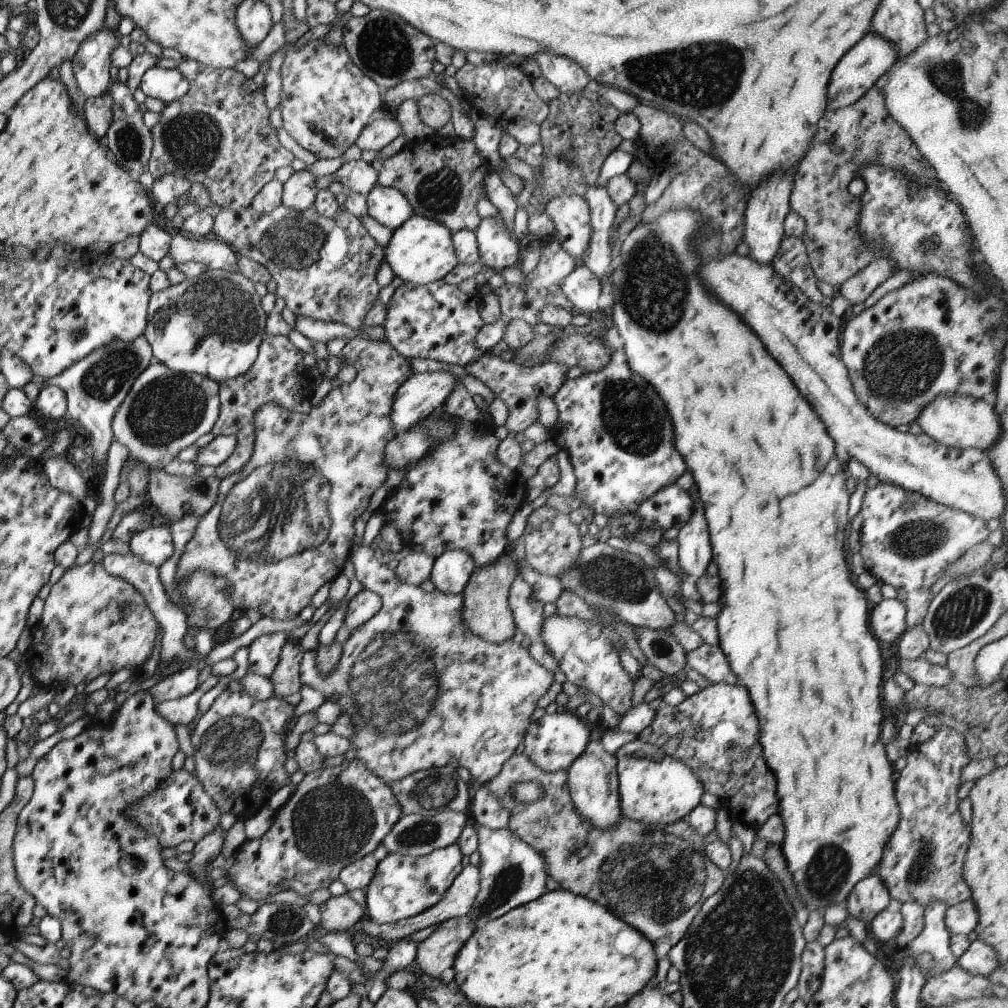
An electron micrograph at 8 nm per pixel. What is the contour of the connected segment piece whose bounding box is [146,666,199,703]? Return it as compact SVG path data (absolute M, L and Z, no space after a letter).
M189 666L166 676L154 686L151 686L146 692L150 698L159 703L160 701L169 701L172 699L184 698L196 690L197 676L199 670Z

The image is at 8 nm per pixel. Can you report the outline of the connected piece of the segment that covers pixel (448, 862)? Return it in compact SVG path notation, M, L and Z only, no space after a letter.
M455 843L421 857L388 853L378 862L371 882L364 889L365 916L376 924L395 923L428 910L444 896L451 882L459 875L461 859Z

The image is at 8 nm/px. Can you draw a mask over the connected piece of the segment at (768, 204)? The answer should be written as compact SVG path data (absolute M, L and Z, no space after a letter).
M793 172L787 175L775 174L773 178L762 181L748 196L744 211L743 242L749 248L747 256L753 262L770 264L775 258L775 252L779 248L779 242L784 234L783 220L790 212L789 194L792 190Z

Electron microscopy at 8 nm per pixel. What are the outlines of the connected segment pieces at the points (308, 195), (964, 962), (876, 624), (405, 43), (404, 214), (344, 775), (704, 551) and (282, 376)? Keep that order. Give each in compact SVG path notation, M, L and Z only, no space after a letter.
M305 168L293 172L282 184L280 204L294 211L303 211L312 206L318 192L315 179Z
M976 939L970 946L956 959L958 968L971 975L987 977L998 967L998 957L993 948Z
M896 599L881 600L869 610L869 628L881 642L892 643L904 634L905 606Z
M371 10L365 16L349 18L342 32L342 46L351 63L376 86L389 89L400 82L427 77L431 73L435 42L395 14Z
M377 184L365 198L366 214L387 229L397 229L413 215L399 190Z
M357 758L343 761L333 768L308 773L274 814L273 823L261 838L245 840L230 858L226 879L239 890L244 899L263 905L265 899L290 890L309 896L314 891L328 889L338 879L338 872L353 861L373 853L395 822L402 816L400 805L390 787L376 778Z
M693 500L693 514L678 528L676 537L678 545L677 565L686 576L694 580L704 575L707 564L711 561L710 543L701 502Z
M286 336L262 337L255 361L240 376L218 384L220 408L218 418L210 431L213 436L232 435L236 446L225 462L215 468L214 476L221 480L239 471L249 460L254 446L254 415L265 404L274 403L285 411L307 414L311 411L310 399L315 388L311 372L303 366L303 353Z

